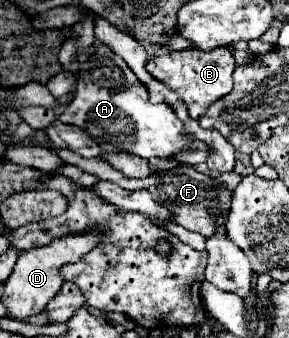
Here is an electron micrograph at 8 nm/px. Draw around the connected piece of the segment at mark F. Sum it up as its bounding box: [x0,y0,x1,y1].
[33,131,231,237]

